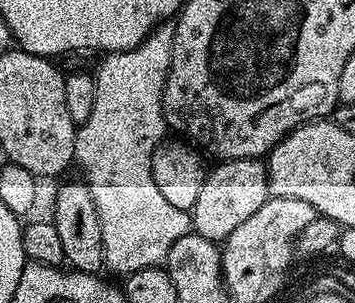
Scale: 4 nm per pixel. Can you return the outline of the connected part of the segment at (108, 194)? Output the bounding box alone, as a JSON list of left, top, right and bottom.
[74,23,192,275]

